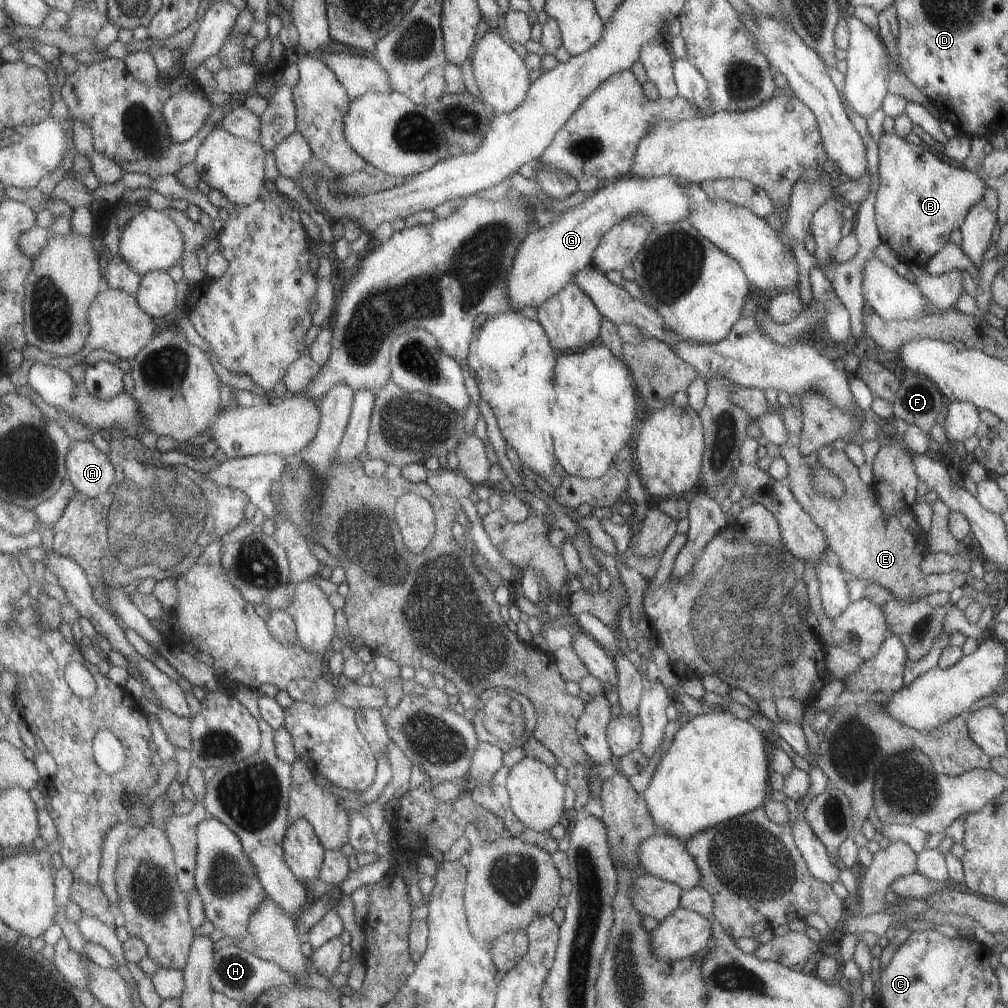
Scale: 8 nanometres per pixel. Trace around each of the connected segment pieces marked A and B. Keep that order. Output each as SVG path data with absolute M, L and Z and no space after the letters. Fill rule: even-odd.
M87 439L73 442L66 462L75 490L86 497L103 496L116 484L116 467L107 454Z
M892 131L882 132L881 136L879 136L879 140L877 140L877 190L875 190L875 200L874 200L874 222L876 224L876 229L878 232L879 240L881 243L887 244L891 248L895 249L895 254L900 257L901 262L906 263L908 265L915 265L916 267L925 266L925 262L937 252L937 250L941 250L943 246L949 244L949 234L955 230L955 228L959 228L961 222L965 218L969 208L973 206L973 204L977 204L977 202L982 201L983 196L983 188L985 188L985 183L975 171L969 171L965 168L958 168L955 166L951 166L951 164L945 164L945 162L941 162L939 158L932 153L930 150L923 150L921 145L916 145L910 142L905 142L902 138L899 138Z

